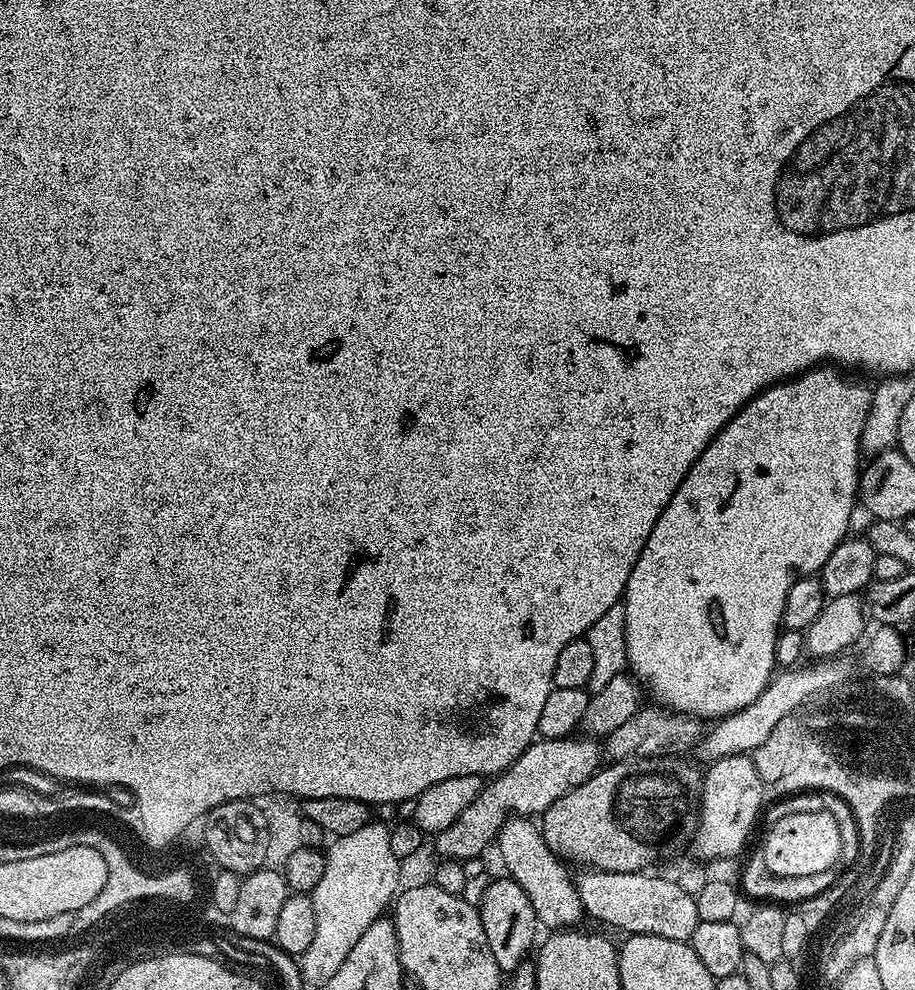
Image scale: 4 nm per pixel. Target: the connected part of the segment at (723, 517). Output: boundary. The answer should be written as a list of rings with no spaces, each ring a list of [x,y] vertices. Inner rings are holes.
[[[817,366],[791,380],[772,384],[753,400],[749,400],[708,443],[706,450],[702,450],[698,462],[694,462],[682,486],[678,486],[666,510],[662,510],[658,522],[654,522],[654,530],[650,530],[650,538],[646,538],[646,546],[642,546],[638,562],[634,562],[634,570],[630,570],[622,605],[625,612],[627,667],[631,675],[646,689],[647,695],[656,699],[653,701],[660,708],[699,718],[723,718],[750,706],[777,671],[776,640],[782,631],[786,594],[790,594],[790,586],[794,586],[794,582],[815,577],[819,573],[826,558],[830,558],[830,554],[834,554],[836,547],[849,535],[848,523],[852,520],[852,511],[858,508],[862,471],[860,439],[872,406],[872,388],[859,384],[856,380],[847,380],[843,374],[845,375],[836,366]]]

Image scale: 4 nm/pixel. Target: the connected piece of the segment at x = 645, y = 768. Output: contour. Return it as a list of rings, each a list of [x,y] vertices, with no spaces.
[[[634,757],[609,763],[607,765],[609,768],[601,767],[586,782],[582,782],[577,788],[570,790],[570,794],[558,798],[558,802],[554,802],[554,806],[550,806],[542,813],[542,831],[546,838],[546,846],[550,846],[550,850],[565,861],[577,860],[578,863],[584,864],[580,866],[587,866],[597,872],[642,872],[651,869],[651,864],[658,863],[660,856],[672,856],[675,852],[682,851],[687,844],[689,847],[696,835],[696,825],[700,823],[698,801],[702,787],[702,772],[701,769],[696,769],[690,761],[684,759],[688,758]]]

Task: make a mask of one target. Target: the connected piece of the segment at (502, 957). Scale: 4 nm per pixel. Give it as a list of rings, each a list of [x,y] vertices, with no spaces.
[[[503,879],[492,880],[485,886],[484,897],[478,900],[478,907],[482,918],[482,930],[486,930],[486,942],[490,942],[490,954],[494,954],[494,962],[498,962],[501,973],[511,974],[518,965],[529,959],[537,943],[538,921],[530,898],[526,898],[526,890],[522,890],[522,886],[518,886],[514,879]]]

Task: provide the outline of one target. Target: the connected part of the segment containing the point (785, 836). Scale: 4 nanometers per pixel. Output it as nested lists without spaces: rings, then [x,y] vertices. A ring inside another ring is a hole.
[[[829,812],[800,813],[787,815],[786,818],[772,820],[769,823],[768,833],[764,836],[762,851],[766,858],[766,864],[774,874],[780,876],[810,875],[818,871],[826,871],[833,867],[835,860],[842,856],[842,834],[838,834],[838,822]]]

